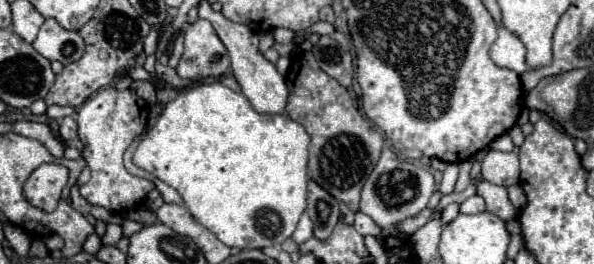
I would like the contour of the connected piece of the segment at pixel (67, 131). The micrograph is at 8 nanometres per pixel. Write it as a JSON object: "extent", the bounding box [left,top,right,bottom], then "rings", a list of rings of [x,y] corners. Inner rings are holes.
{"extent":[59,117,77,141],"rings":[[[65,117],[61,123],[59,123],[59,133],[65,141],[73,141],[77,139],[77,121],[75,117]]]}

